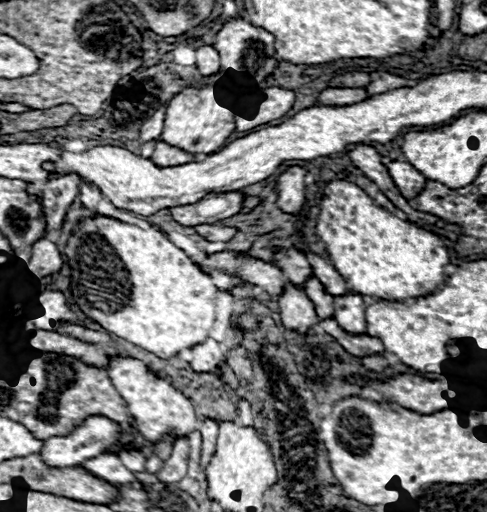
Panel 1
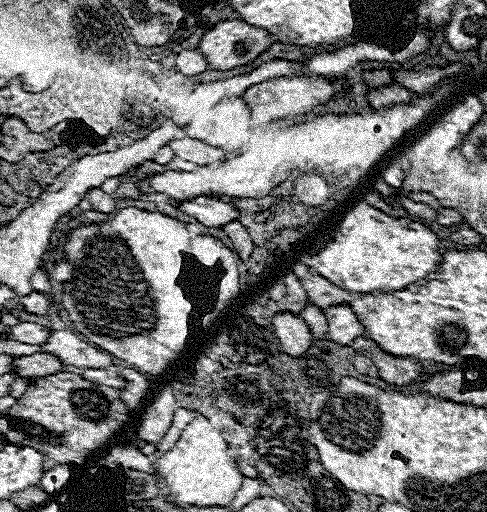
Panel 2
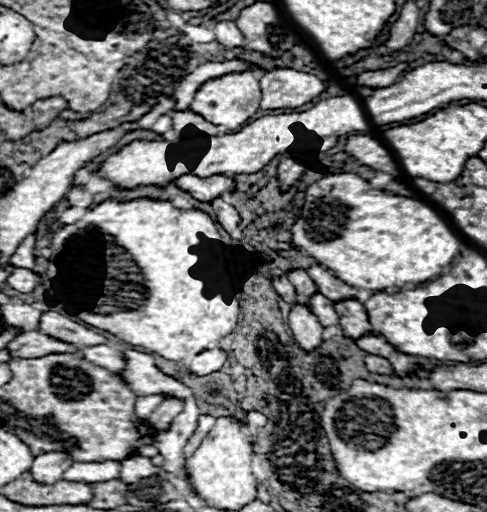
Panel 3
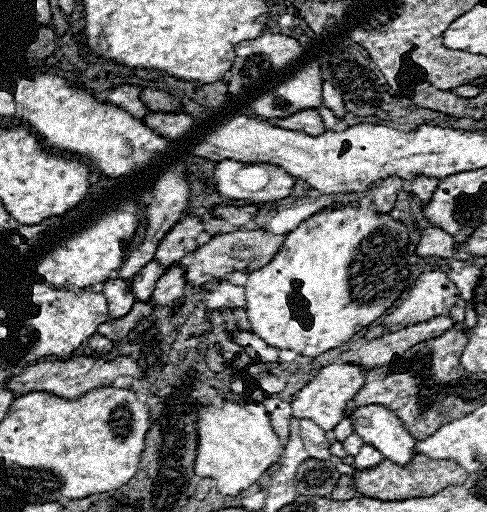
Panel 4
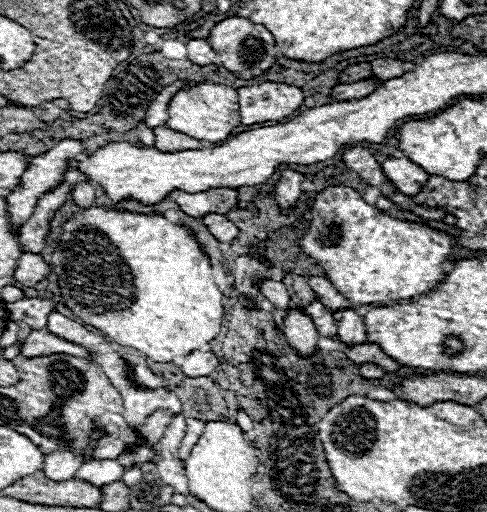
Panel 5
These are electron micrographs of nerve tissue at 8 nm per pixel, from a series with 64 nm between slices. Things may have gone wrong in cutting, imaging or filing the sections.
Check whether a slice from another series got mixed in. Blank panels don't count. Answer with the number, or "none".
none

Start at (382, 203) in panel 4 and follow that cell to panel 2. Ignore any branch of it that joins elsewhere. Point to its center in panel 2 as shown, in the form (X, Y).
(102, 201)

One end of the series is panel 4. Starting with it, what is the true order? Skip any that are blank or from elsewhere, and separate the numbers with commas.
4, 1, 5, 3, 2

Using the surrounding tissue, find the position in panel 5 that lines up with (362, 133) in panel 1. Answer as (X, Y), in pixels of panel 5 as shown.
(360, 133)

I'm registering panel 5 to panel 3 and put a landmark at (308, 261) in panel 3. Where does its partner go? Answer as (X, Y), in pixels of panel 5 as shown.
(310, 275)

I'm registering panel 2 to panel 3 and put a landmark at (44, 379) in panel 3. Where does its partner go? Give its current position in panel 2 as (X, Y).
(61, 396)

